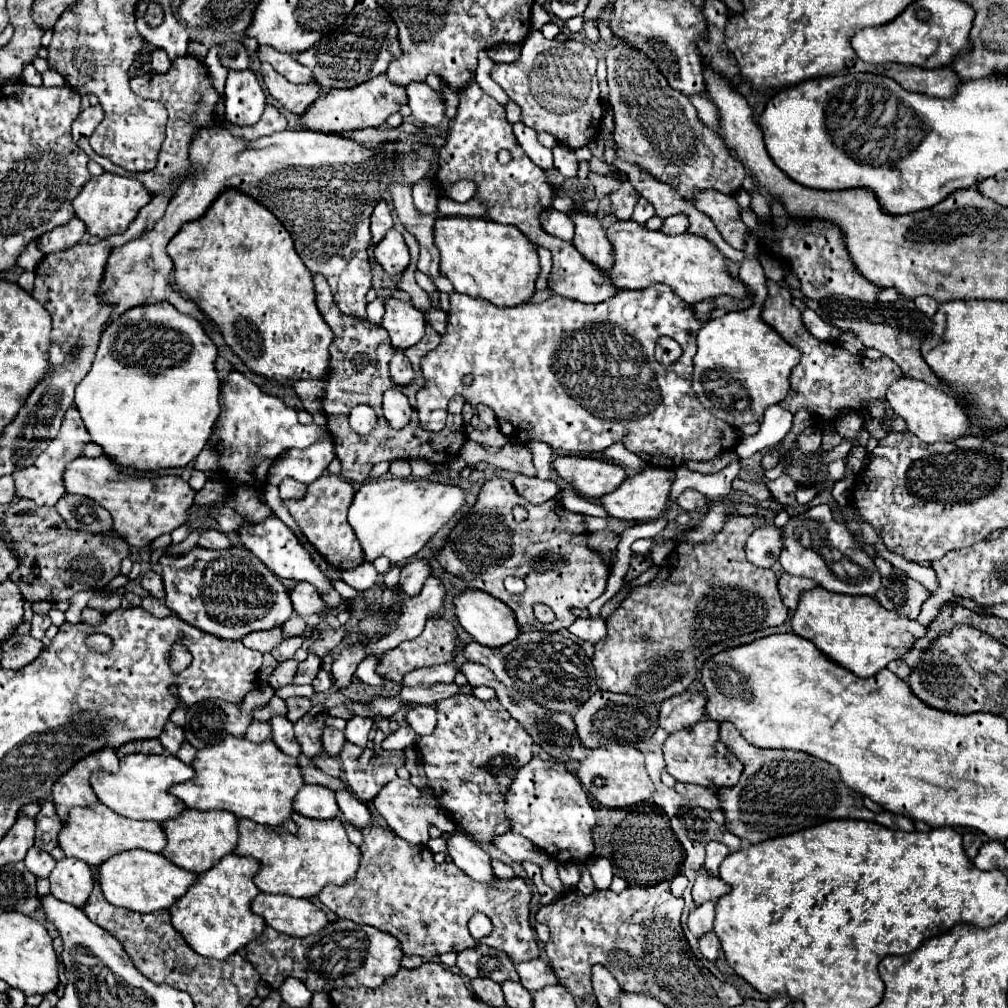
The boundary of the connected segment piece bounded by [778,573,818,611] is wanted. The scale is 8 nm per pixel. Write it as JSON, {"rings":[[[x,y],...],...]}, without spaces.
{"rings":[[[782,573],[778,579],[778,589],[780,589],[782,601],[790,611],[794,611],[798,607],[800,593],[814,589],[814,587],[818,587],[818,583],[814,579],[802,579],[802,577],[794,577],[788,573]]]}

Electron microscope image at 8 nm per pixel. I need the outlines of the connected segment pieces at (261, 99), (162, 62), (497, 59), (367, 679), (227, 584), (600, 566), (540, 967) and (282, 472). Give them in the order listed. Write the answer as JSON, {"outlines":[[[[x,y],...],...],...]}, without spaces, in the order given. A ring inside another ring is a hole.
{"outlines":[[[[252,71],[228,73],[226,81],[226,121],[232,125],[256,125],[264,111],[266,97]]],[[[152,51],[152,71],[157,74],[165,74],[170,69],[170,59],[166,57],[166,51]]],[[[502,43],[502,45],[490,47],[488,55],[490,55],[490,59],[494,63],[512,63],[512,61],[516,61],[520,57],[520,49],[522,49],[522,45],[506,45],[506,43]]],[[[370,657],[366,661],[362,661],[362,665],[358,667],[356,671],[356,677],[368,685],[374,685],[374,687],[384,687],[384,679],[374,671],[378,665],[378,659],[376,657]]],[[[244,547],[222,551],[192,549],[182,555],[162,555],[162,579],[166,587],[166,605],[188,625],[222,639],[244,639],[252,631],[282,627],[294,613],[290,591],[272,571]],[[236,625],[250,625],[234,629]]],[[[494,477],[482,485],[468,515],[462,517],[446,537],[446,545],[436,553],[436,561],[446,567],[450,575],[504,601],[514,611],[520,627],[546,627],[536,621],[532,611],[534,603],[546,603],[556,613],[550,631],[560,631],[576,619],[572,609],[586,609],[606,589],[610,565],[600,553],[588,547],[588,535],[590,531],[584,525],[584,515],[572,513],[554,501],[532,505],[516,493],[508,479]],[[514,505],[528,509],[530,515],[526,521],[514,521]],[[508,575],[522,577],[526,581],[526,591],[510,595],[502,585]]],[[[542,959],[522,961],[522,963],[516,965],[516,971],[518,971],[518,975],[520,975],[520,983],[522,983],[530,993],[534,993],[534,991],[538,991],[538,989],[542,989],[542,987],[546,987],[546,985],[558,983],[558,979],[556,979],[552,967],[550,967],[546,961],[542,961]]],[[[322,439],[304,449],[286,449],[286,453],[282,453],[282,457],[278,457],[278,461],[270,467],[268,481],[272,485],[280,485],[282,479],[292,477],[308,485],[326,471],[332,459],[334,443],[330,439]]]]}

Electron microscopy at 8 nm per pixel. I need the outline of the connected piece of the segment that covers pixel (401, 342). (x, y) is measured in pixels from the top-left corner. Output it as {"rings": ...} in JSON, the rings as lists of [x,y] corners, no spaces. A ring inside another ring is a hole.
{"rings":[[[386,299],[386,313],[382,317],[382,327],[390,335],[390,345],[396,353],[404,353],[404,349],[416,345],[424,335],[426,321],[422,313],[408,301]]]}

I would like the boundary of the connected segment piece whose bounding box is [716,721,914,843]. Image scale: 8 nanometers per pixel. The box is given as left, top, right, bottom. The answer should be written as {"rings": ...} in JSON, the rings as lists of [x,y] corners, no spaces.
{"rings":[[[728,721],[720,723],[720,737],[744,763],[744,771],[734,787],[716,789],[716,797],[720,801],[720,809],[724,811],[726,829],[748,843],[760,843],[780,835],[796,833],[832,819],[864,819],[876,821],[894,831],[914,831],[914,821],[910,817],[894,815],[890,811],[870,811],[864,805],[862,795],[850,789],[838,777],[838,769],[818,757],[806,755],[802,751],[754,747]]]}

